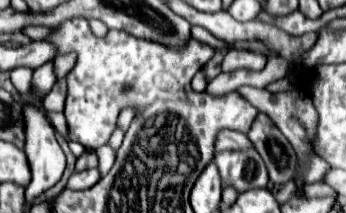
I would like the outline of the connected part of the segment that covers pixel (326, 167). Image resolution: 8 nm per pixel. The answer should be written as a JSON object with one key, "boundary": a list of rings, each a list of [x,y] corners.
{"boundary":[[[312,156],[308,170],[306,170],[306,182],[324,182],[324,176],[330,172],[330,164],[320,158],[320,156]]]}

